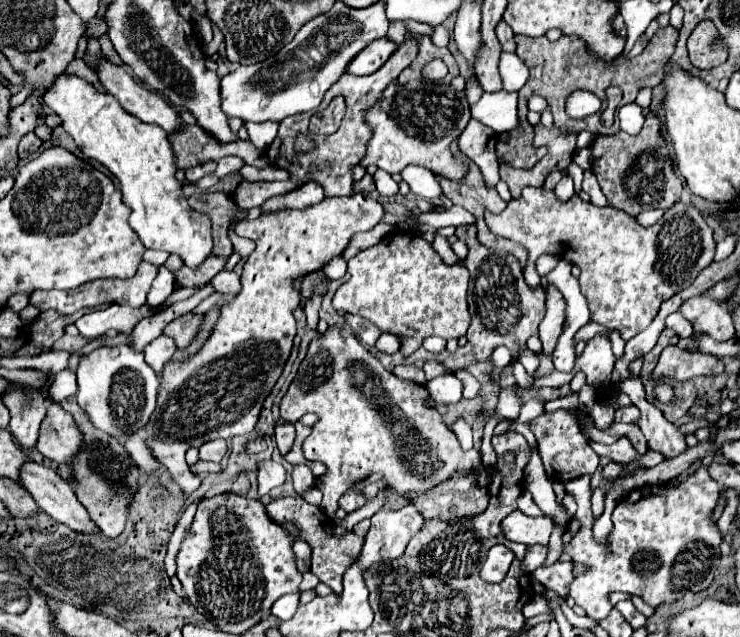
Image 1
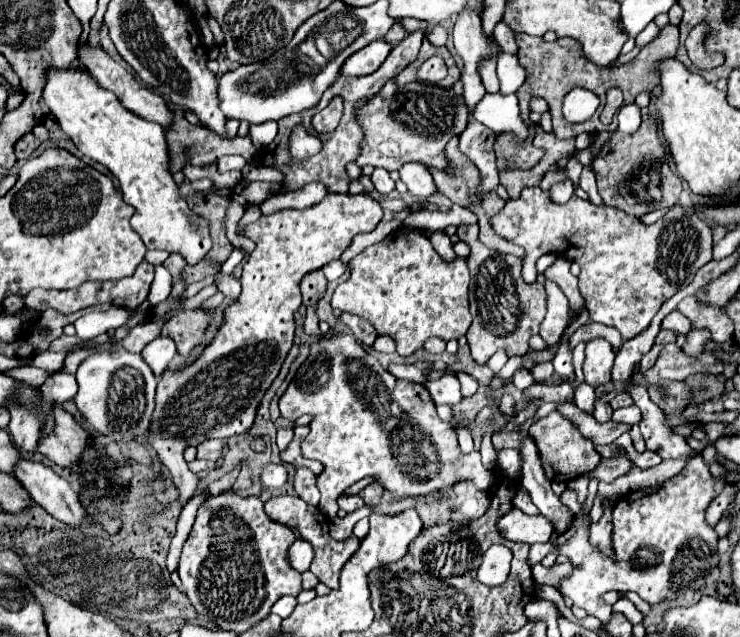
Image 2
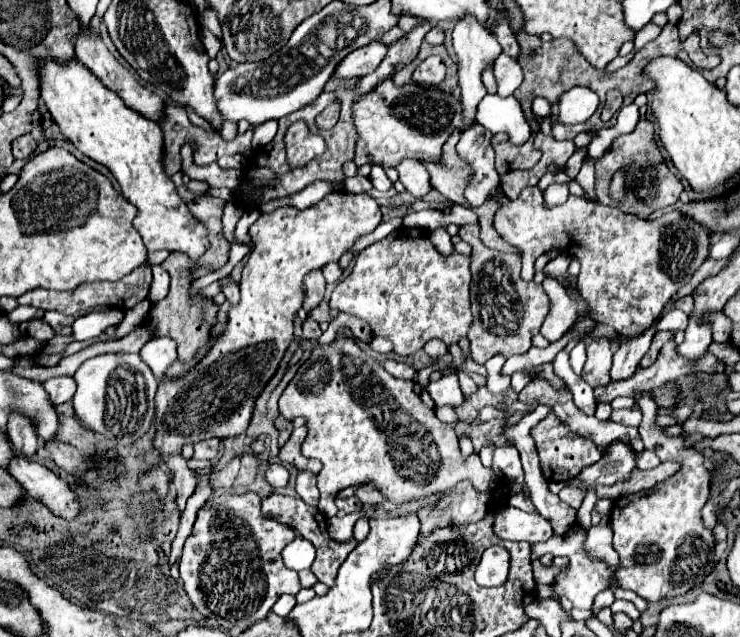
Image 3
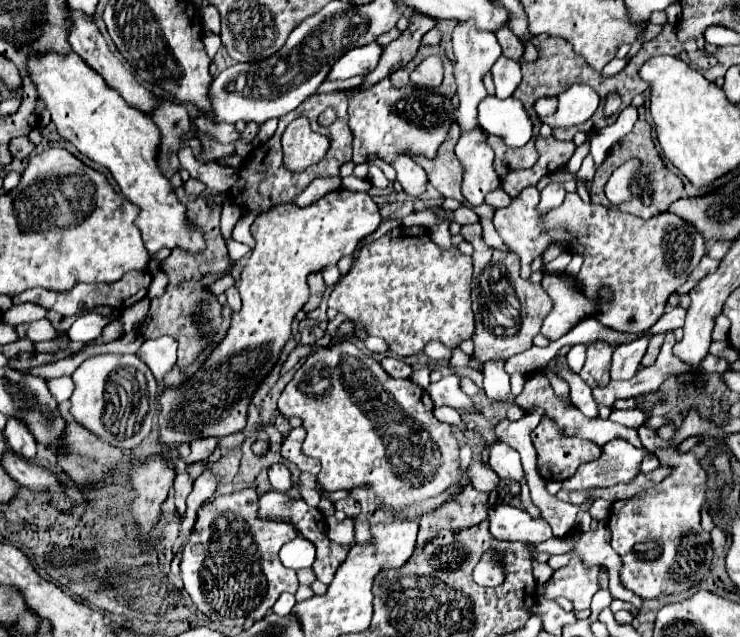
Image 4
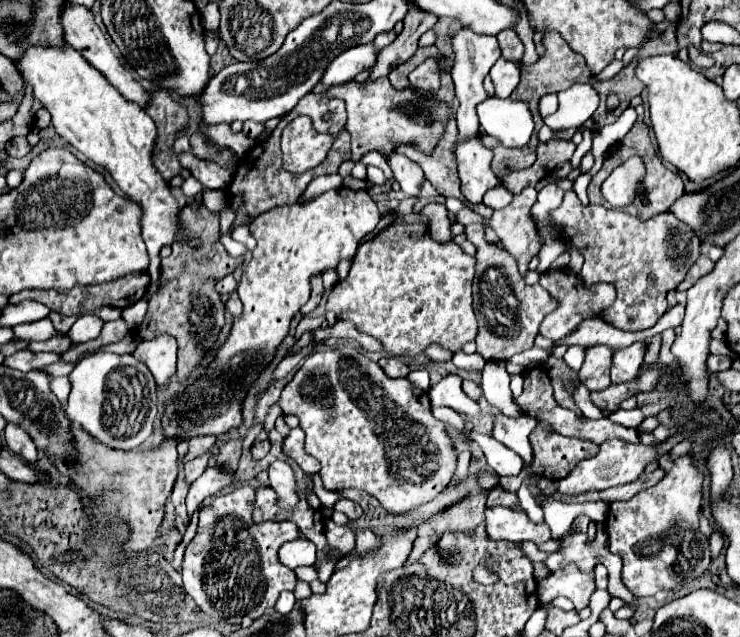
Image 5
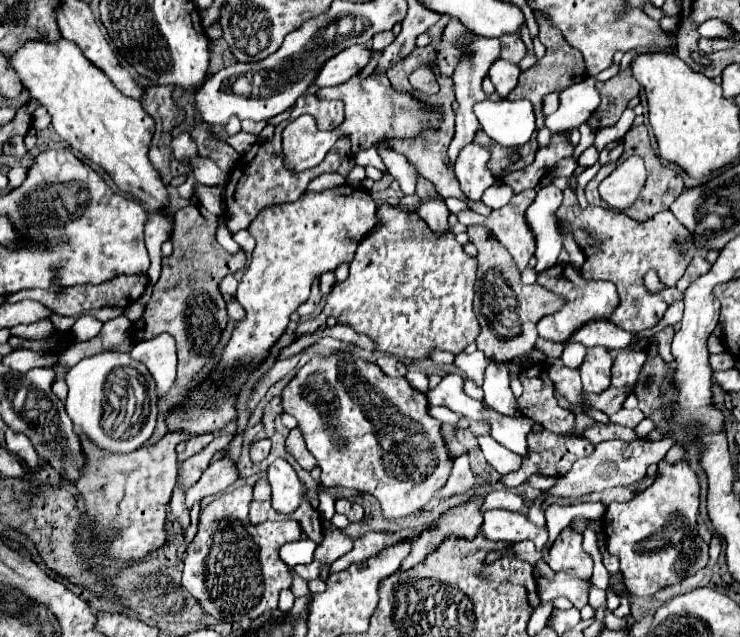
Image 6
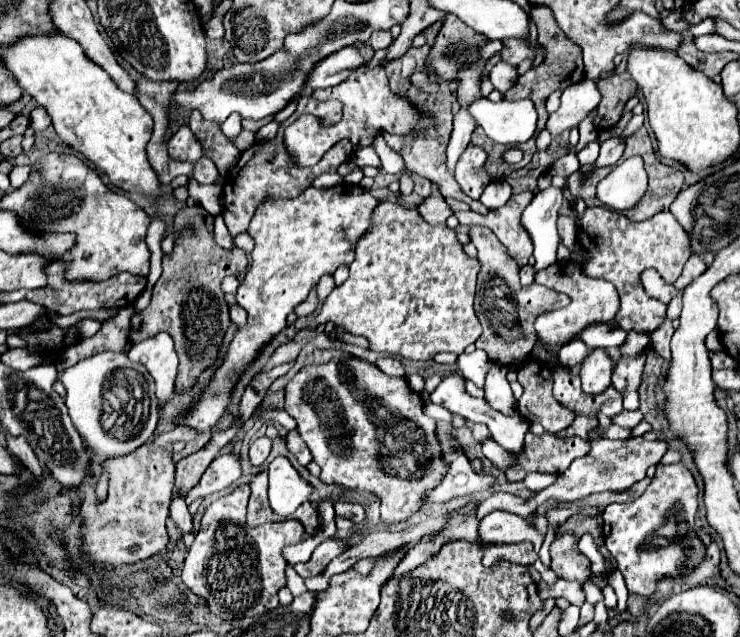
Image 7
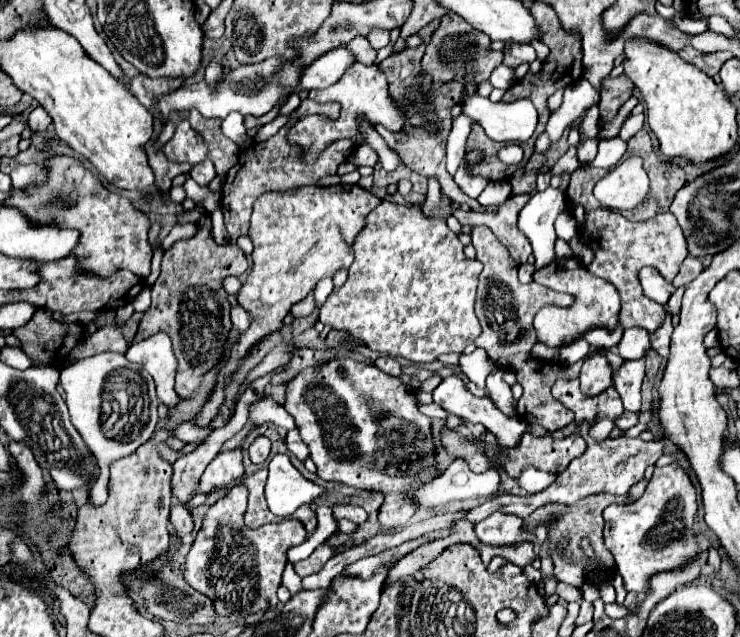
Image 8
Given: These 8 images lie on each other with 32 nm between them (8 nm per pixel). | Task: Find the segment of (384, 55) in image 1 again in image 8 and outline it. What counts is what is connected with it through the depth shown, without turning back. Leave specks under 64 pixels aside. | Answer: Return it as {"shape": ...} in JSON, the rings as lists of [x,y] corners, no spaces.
{"shape":[[[336,48],[330,50],[322,56],[318,56],[316,60],[312,60],[310,64],[306,64],[302,68],[296,92],[302,90],[314,90],[314,88],[328,88],[332,86],[340,74],[344,74],[344,68],[348,68],[348,64],[354,62],[352,52],[344,50],[344,48]]]}

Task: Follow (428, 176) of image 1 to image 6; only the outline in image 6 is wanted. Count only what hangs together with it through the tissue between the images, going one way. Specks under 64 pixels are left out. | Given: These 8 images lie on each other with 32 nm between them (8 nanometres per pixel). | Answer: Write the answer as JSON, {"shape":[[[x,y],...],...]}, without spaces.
{"shape":[[[378,142],[378,144],[376,144],[376,150],[378,150],[382,162],[386,164],[388,174],[392,174],[392,176],[400,182],[400,190],[402,190],[404,194],[414,194],[418,172],[404,160],[404,156],[400,156],[400,154],[394,152],[392,148],[388,148],[384,142]]]}

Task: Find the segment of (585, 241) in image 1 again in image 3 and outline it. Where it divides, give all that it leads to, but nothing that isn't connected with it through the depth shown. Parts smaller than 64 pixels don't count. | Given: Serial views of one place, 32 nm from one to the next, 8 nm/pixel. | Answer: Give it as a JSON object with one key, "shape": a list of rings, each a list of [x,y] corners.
{"shape":[[[536,186],[524,188],[516,200],[510,200],[506,206],[502,206],[493,218],[493,226],[510,246],[514,246],[520,252],[522,262],[520,276],[525,281],[533,280],[536,258],[548,252],[550,248],[580,246],[582,270],[580,270],[578,292],[588,300],[588,304],[592,304],[590,318],[600,324],[612,326],[618,334],[628,338],[648,330],[658,320],[668,298],[674,296],[678,288],[690,280],[692,272],[704,262],[704,258],[708,258],[708,232],[704,232],[694,220],[680,216],[680,212],[670,210],[656,220],[642,220],[638,216],[620,212],[620,208],[602,206],[574,194],[570,194],[562,206],[544,208],[542,192]]]}

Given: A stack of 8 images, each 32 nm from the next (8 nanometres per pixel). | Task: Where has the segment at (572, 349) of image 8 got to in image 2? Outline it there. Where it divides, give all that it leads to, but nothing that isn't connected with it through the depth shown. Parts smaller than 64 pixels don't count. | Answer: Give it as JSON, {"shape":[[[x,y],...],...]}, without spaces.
{"shape":[[[580,342],[574,350],[572,350],[572,364],[574,364],[574,373],[576,374],[576,382],[574,386],[578,386],[584,382],[584,374],[582,364],[584,364],[584,342]]]}

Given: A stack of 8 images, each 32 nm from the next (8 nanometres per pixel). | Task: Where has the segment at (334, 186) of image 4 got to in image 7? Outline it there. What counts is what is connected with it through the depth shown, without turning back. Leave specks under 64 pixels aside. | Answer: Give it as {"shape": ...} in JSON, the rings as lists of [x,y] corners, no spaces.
{"shape":[[[324,174],[324,176],[316,178],[312,186],[316,186],[316,188],[330,188],[330,186],[336,186],[336,184],[342,184],[342,176],[340,174]]]}

